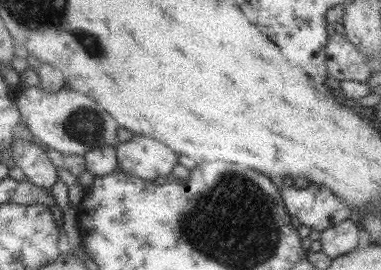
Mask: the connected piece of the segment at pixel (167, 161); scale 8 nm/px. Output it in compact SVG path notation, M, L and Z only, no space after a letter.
M133 135L115 147L119 172L146 180L161 181L178 164L178 156L161 142Z

